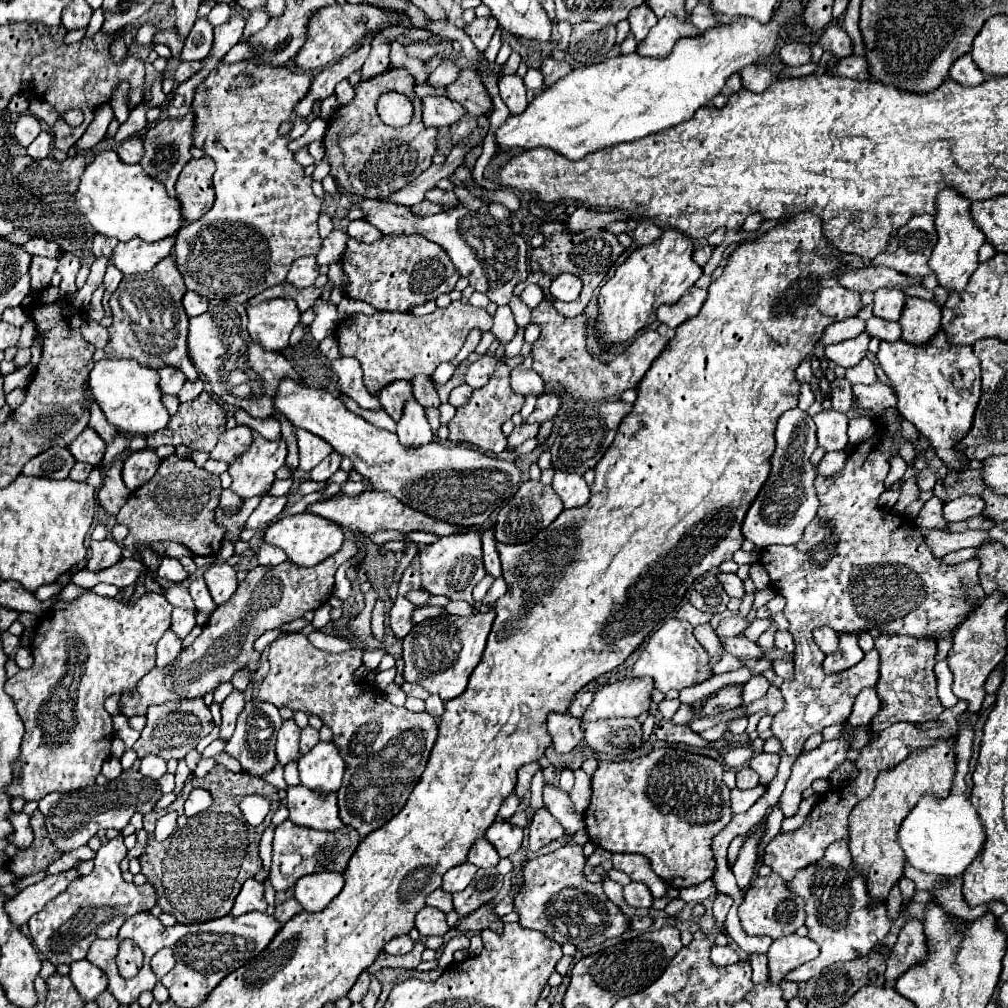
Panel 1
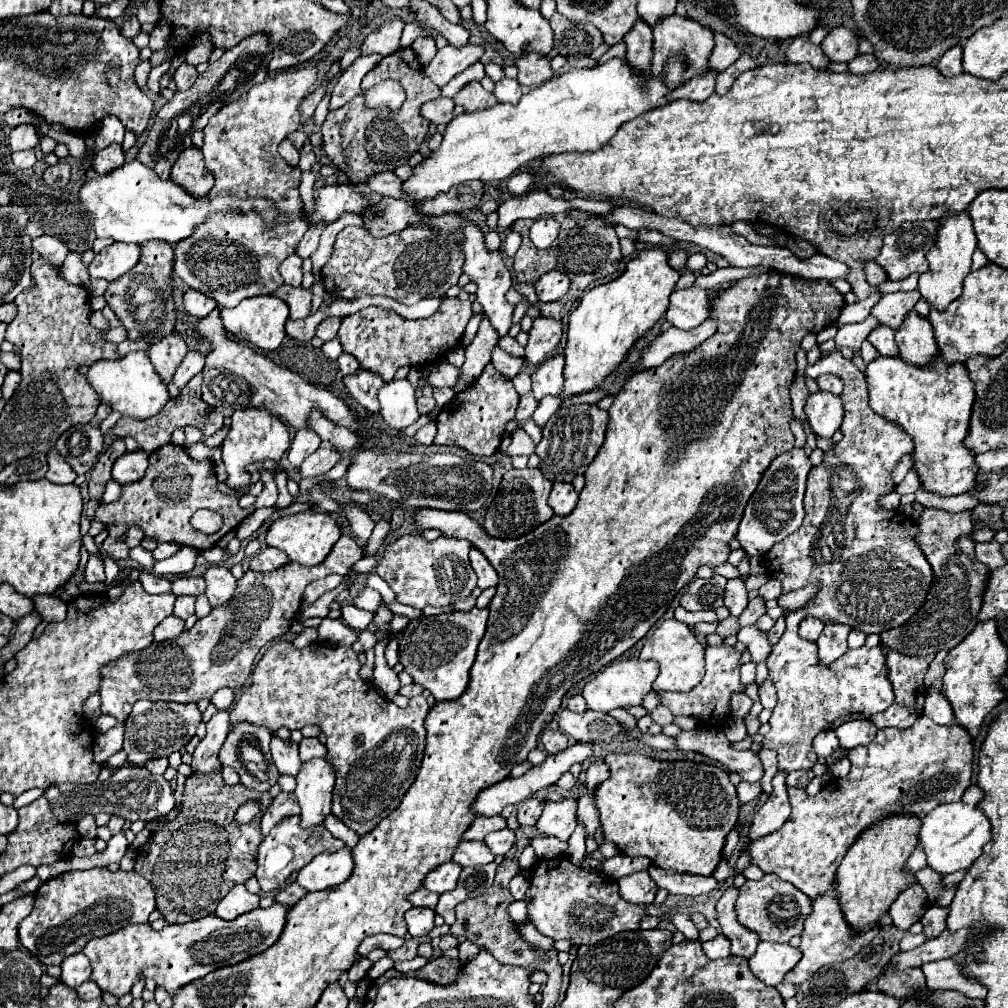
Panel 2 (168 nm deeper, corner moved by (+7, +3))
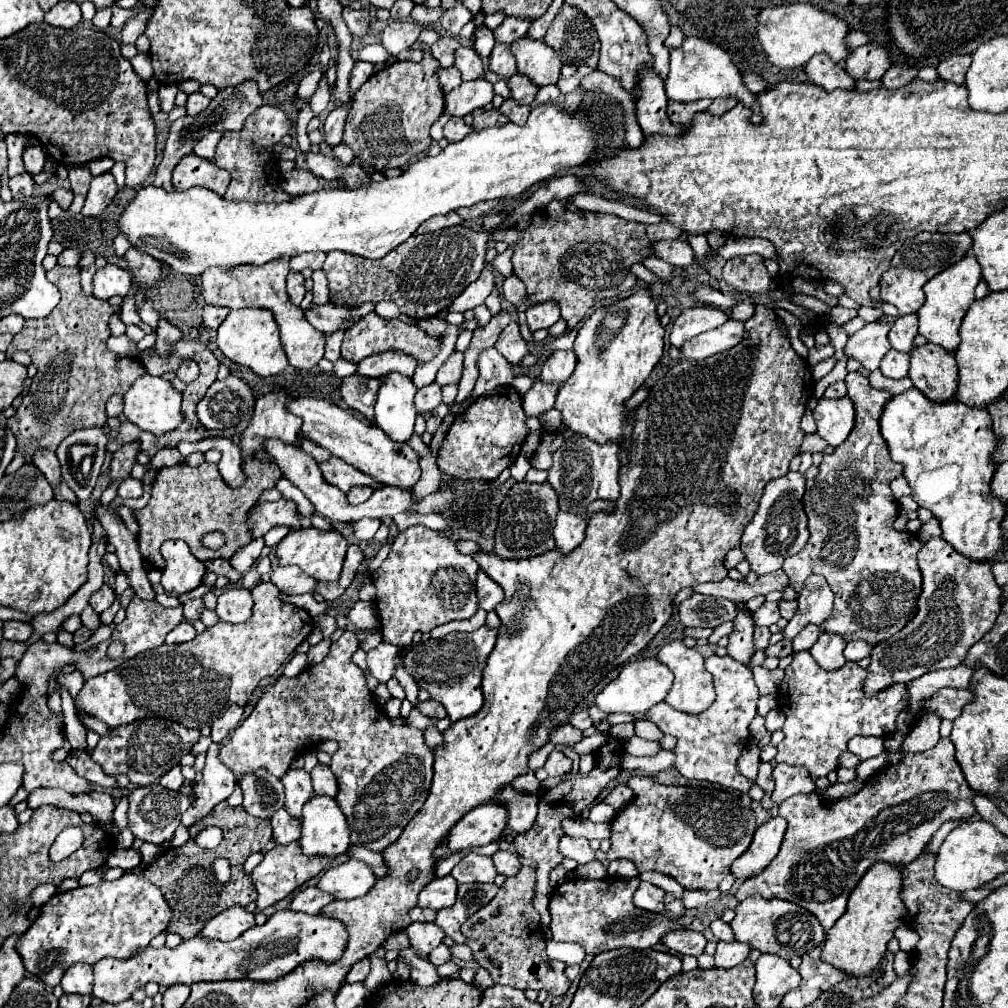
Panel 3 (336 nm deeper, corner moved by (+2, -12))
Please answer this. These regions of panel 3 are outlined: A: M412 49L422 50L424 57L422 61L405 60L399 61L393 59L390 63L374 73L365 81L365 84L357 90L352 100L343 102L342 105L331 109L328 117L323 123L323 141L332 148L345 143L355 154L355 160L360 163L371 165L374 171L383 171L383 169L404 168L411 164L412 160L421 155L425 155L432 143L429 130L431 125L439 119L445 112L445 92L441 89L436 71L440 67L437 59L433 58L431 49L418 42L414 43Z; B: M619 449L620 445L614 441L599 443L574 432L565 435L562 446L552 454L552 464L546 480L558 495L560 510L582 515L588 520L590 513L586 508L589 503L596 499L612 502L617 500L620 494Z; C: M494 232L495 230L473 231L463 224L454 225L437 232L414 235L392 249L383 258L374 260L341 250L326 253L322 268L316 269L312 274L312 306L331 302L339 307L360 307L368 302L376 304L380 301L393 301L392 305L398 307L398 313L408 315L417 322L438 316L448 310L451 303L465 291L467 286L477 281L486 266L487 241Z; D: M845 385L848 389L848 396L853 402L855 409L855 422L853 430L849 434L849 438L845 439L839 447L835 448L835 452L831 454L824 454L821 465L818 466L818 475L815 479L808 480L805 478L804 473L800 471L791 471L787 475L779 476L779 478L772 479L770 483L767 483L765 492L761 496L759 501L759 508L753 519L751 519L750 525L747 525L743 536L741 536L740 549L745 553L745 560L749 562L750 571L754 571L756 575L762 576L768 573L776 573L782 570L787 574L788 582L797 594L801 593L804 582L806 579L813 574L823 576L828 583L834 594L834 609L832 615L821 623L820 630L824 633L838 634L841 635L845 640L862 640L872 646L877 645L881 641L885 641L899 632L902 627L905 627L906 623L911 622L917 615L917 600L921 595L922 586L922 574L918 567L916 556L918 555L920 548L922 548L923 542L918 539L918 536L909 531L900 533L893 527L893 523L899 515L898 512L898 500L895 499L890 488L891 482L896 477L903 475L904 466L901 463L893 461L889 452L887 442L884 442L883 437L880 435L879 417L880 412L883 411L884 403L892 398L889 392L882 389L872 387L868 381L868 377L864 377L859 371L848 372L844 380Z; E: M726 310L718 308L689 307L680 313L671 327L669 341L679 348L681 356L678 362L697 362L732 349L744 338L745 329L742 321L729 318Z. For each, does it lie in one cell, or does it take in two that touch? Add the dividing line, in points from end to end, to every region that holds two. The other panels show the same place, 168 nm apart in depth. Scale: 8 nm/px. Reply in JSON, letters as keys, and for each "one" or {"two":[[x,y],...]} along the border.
{"A":{"two":[[352,100],[343,126],[343,135],[341,137],[343,141]]},"B":"one","C":{"two":[[322,268],[327,280],[330,301]]},"D":{"two":[[808,480],[802,506],[809,535],[804,545],[782,563],[782,569]]},"E":{"two":[[729,319],[719,326],[689,338],[679,348]]}}

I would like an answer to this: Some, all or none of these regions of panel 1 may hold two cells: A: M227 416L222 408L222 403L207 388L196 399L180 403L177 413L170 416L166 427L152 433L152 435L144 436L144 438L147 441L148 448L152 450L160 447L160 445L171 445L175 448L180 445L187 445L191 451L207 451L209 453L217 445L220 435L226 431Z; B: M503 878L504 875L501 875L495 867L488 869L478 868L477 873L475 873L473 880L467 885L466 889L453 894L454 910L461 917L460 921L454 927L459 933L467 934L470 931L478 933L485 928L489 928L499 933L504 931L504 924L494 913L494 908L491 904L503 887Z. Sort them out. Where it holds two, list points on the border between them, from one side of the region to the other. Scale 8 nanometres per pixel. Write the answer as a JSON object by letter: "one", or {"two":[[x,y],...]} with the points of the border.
{"A":"one","B":{"two":[[490,903],[479,906],[461,918]]}}

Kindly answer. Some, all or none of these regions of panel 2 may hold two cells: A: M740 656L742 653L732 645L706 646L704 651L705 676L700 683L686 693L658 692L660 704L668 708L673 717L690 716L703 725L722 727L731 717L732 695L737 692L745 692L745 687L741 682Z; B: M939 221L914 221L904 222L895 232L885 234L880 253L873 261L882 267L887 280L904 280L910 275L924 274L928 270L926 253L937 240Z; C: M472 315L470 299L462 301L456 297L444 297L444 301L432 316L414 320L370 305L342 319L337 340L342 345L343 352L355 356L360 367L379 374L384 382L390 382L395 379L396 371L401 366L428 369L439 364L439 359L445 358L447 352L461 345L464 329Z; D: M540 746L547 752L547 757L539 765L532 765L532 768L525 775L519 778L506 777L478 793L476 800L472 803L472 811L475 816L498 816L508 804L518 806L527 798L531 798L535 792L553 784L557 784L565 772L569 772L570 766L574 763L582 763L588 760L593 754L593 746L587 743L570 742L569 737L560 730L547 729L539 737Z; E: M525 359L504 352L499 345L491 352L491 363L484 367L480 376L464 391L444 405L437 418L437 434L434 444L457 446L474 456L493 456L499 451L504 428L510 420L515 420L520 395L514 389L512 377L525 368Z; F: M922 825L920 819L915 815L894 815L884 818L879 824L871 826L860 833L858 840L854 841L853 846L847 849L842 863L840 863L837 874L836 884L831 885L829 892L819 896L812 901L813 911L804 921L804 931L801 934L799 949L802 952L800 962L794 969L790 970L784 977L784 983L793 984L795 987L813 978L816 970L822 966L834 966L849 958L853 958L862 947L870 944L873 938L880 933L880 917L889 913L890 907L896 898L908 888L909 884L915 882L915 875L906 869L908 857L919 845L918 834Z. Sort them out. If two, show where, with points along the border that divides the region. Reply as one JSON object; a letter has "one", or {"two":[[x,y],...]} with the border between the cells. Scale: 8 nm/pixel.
{"A":"one","B":"one","C":"one","D":{"two":[[570,742],[567,747],[558,753],[547,755]]},"E":{"two":[[490,363],[505,377],[511,379]]},"F":{"two":[[836,884],[836,899],[845,922],[856,932],[878,927]]}}

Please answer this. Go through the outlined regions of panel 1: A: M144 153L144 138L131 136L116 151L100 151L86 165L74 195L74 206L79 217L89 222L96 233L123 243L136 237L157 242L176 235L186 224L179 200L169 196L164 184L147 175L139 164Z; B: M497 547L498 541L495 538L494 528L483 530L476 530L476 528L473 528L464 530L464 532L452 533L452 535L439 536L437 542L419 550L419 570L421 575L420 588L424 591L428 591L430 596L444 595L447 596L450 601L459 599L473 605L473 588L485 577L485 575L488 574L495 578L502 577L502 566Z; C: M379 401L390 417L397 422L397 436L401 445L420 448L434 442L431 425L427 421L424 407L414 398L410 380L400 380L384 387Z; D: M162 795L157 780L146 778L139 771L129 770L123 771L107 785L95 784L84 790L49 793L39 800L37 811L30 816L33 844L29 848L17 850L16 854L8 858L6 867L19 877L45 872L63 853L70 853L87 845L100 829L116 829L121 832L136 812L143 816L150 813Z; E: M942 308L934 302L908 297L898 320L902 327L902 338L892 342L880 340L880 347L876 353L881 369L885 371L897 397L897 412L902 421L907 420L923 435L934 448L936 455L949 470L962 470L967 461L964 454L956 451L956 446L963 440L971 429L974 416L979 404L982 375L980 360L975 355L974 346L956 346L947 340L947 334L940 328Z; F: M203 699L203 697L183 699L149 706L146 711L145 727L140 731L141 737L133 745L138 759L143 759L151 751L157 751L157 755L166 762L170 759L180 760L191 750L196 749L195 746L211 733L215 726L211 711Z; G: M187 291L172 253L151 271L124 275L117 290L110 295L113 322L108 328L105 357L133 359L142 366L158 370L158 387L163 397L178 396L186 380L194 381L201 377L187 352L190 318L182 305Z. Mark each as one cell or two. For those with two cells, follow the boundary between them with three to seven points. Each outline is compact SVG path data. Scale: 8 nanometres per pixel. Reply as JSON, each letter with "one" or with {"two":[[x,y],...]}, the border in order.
{"A":{"two":[[116,151],[122,161],[138,164]]},"B":{"two":[[481,530],[481,561],[488,573]]},"C":{"two":[[413,398],[405,402],[401,410],[401,416],[396,420]]},"D":{"two":[[38,808],[44,818],[48,838],[63,852]]},"E":{"two":[[939,327],[934,335],[920,344],[914,344],[901,338]]},"F":"one","G":{"two":[[158,370],[163,366],[174,367],[186,379]]}}

